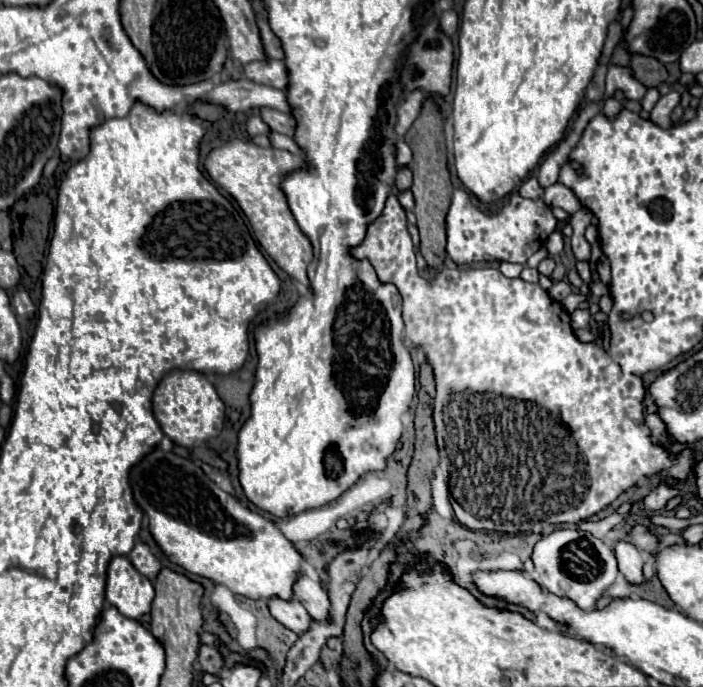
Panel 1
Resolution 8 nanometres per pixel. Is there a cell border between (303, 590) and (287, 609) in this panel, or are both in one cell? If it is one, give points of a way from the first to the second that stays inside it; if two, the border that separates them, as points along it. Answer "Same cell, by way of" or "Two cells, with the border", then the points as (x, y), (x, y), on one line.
Two cells, with the border (294, 598), (306, 608), (313, 620)

